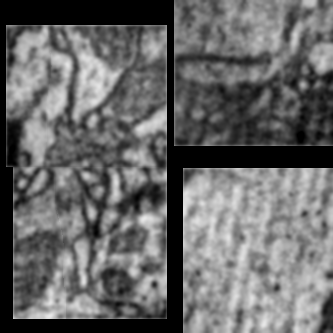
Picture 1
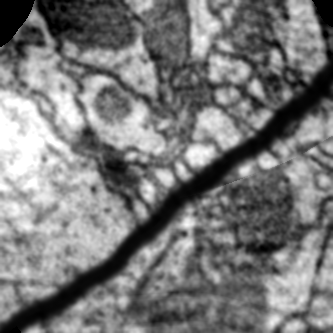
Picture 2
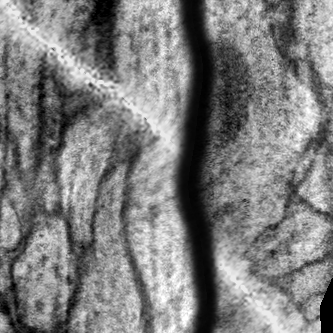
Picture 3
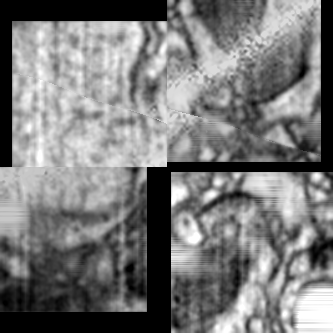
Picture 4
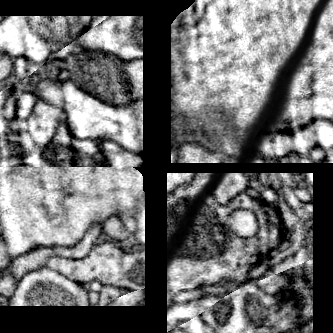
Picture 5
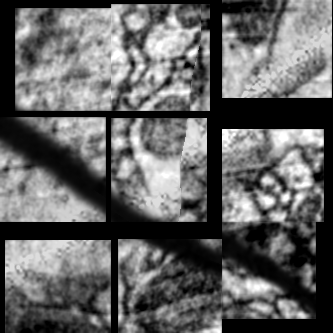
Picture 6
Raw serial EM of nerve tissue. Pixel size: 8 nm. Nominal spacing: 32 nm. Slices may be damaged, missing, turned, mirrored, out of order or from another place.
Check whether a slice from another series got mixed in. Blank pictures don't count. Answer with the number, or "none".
3

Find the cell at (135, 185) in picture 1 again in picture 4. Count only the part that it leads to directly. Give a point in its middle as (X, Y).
(324, 213)

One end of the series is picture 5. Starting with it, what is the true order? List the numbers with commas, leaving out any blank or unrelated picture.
5, 6, 4, 2, 1

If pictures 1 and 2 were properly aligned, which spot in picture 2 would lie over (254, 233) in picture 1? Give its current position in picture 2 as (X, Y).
(5, 199)

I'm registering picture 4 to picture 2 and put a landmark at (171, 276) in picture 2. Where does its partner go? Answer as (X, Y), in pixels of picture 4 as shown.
(63, 233)

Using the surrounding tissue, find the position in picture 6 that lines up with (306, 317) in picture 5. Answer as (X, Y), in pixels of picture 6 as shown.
(289, 225)

